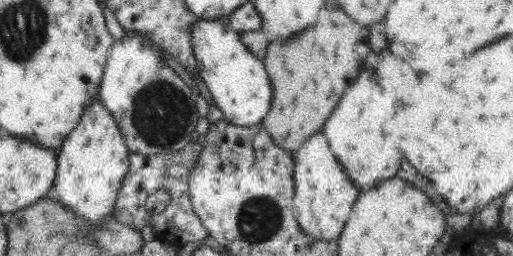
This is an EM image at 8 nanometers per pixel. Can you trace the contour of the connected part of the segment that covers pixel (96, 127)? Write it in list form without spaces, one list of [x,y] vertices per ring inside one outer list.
[[[97,98],[87,106],[78,125],[65,138],[58,150],[58,173],[53,182],[52,194],[76,215],[97,221],[111,215],[115,201],[129,169],[130,150],[120,134],[114,116]]]

